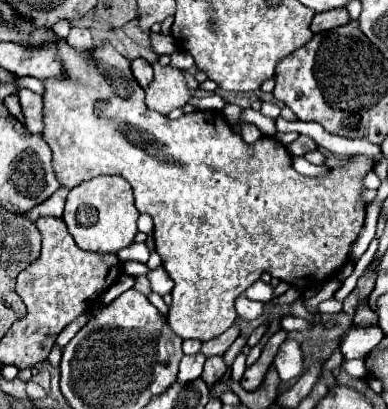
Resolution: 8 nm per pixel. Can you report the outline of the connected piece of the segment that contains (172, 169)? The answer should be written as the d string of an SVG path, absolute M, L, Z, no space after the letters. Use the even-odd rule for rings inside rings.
M58 39L56 43L56 53L58 59L62 63L62 75L56 79L42 79L44 83L44 93L42 93L42 101L44 101L44 131L42 137L44 141L50 145L52 149L52 167L56 173L56 179L60 183L60 187L72 189L76 185L80 185L82 181L90 181L98 175L120 175L124 177L132 187L134 187L134 199L136 199L136 209L142 213L152 215L154 219L154 241L156 241L156 251L162 257L162 267L168 271L168 275L174 281L174 289L172 289L172 305L170 305L170 313L168 313L168 325L172 327L172 331L182 337L182 339L200 339L200 341L210 341L218 335L222 335L234 321L236 321L236 311L234 311L234 299L246 289L250 287L254 281L258 281L258 277L264 273L270 273L272 277L288 283L288 285L296 285L298 289L308 289L314 287L314 277L316 281L326 281L330 279L346 261L348 261L348 251L350 245L356 241L362 225L364 225L364 215L366 215L366 203L360 199L362 193L362 179L364 175L372 169L372 161L364 155L354 155L348 165L344 165L342 169L334 169L330 175L326 177L304 177L300 173L294 171L292 167L292 155L286 151L286 147L274 139L274 137L260 137L254 145L248 145L242 141L242 137L238 133L234 133L234 129L228 125L226 119L222 119L224 115L218 111L192 111L192 113L184 113L178 119L168 119L156 111L150 111L144 103L144 89L138 85L138 81L134 79L132 71L130 71L130 61L126 57L122 57L110 43L102 43L96 45L92 51L78 51L74 47L68 45L66 39ZM96 101L106 101L106 107L96 115Z

